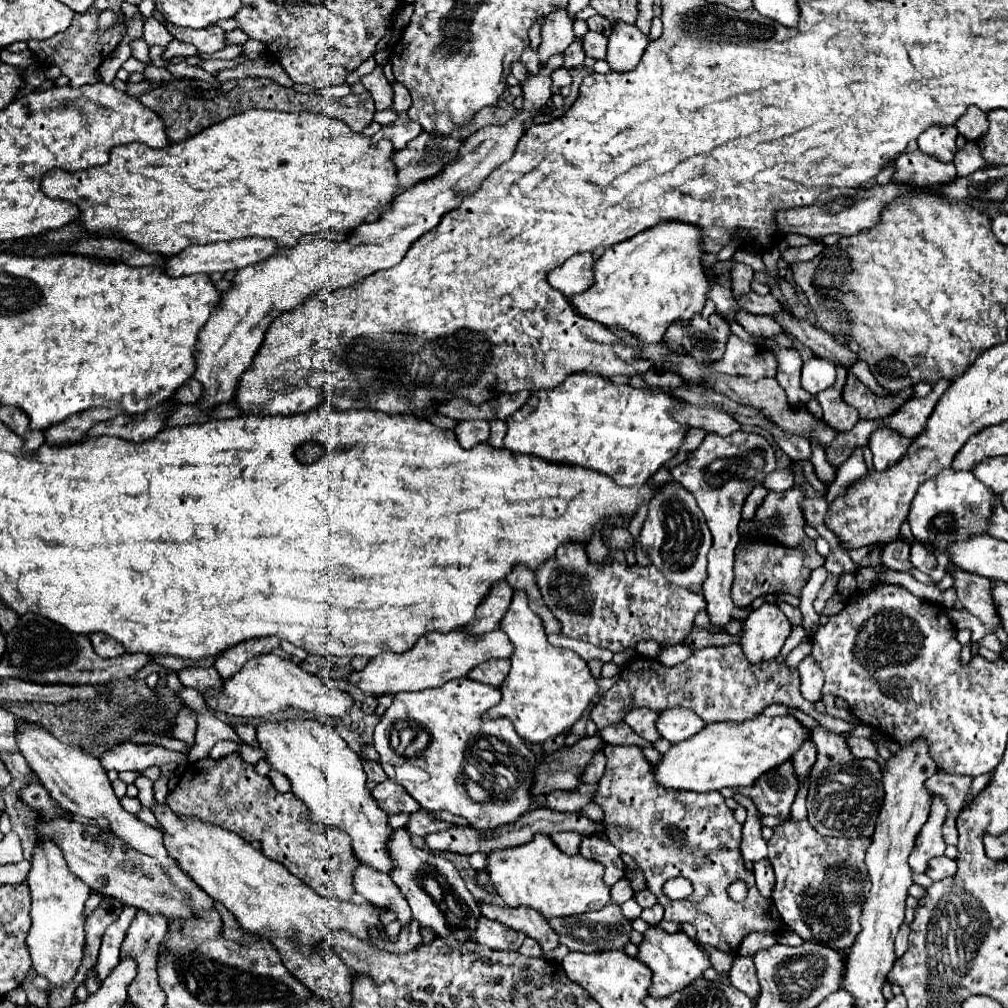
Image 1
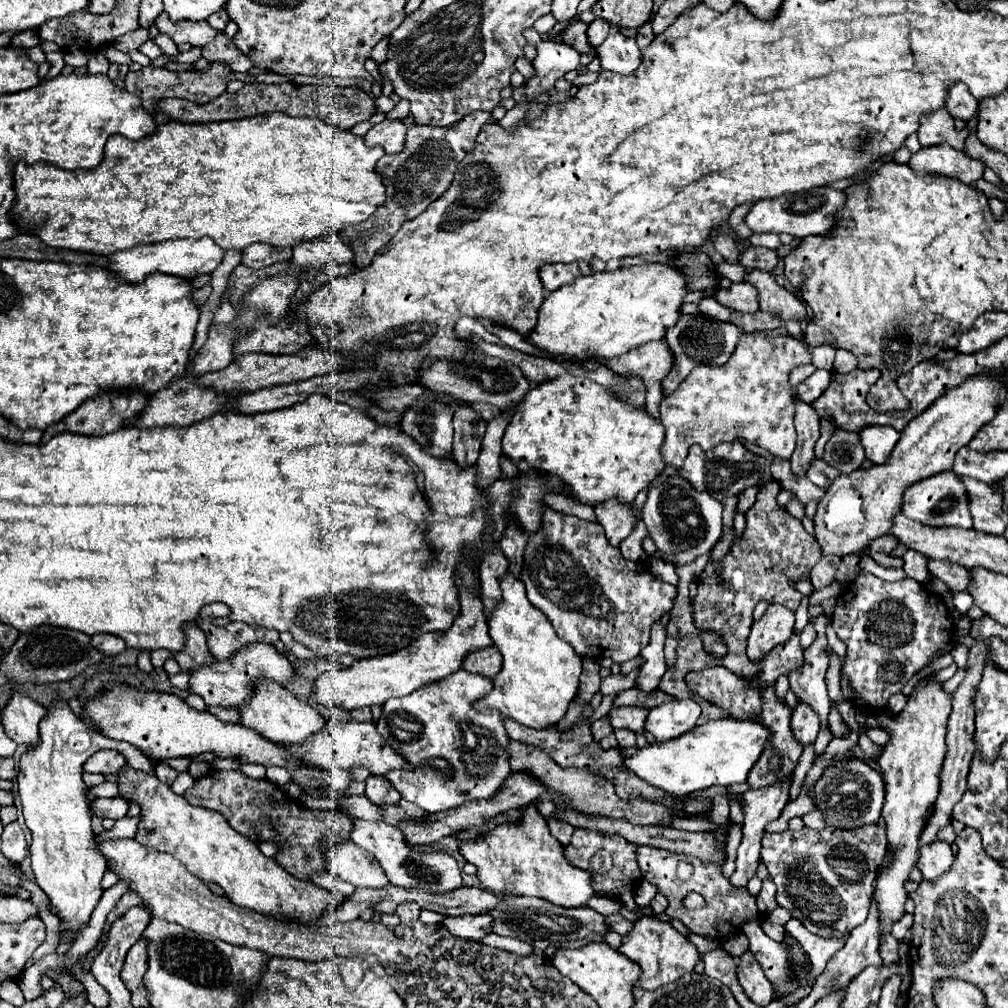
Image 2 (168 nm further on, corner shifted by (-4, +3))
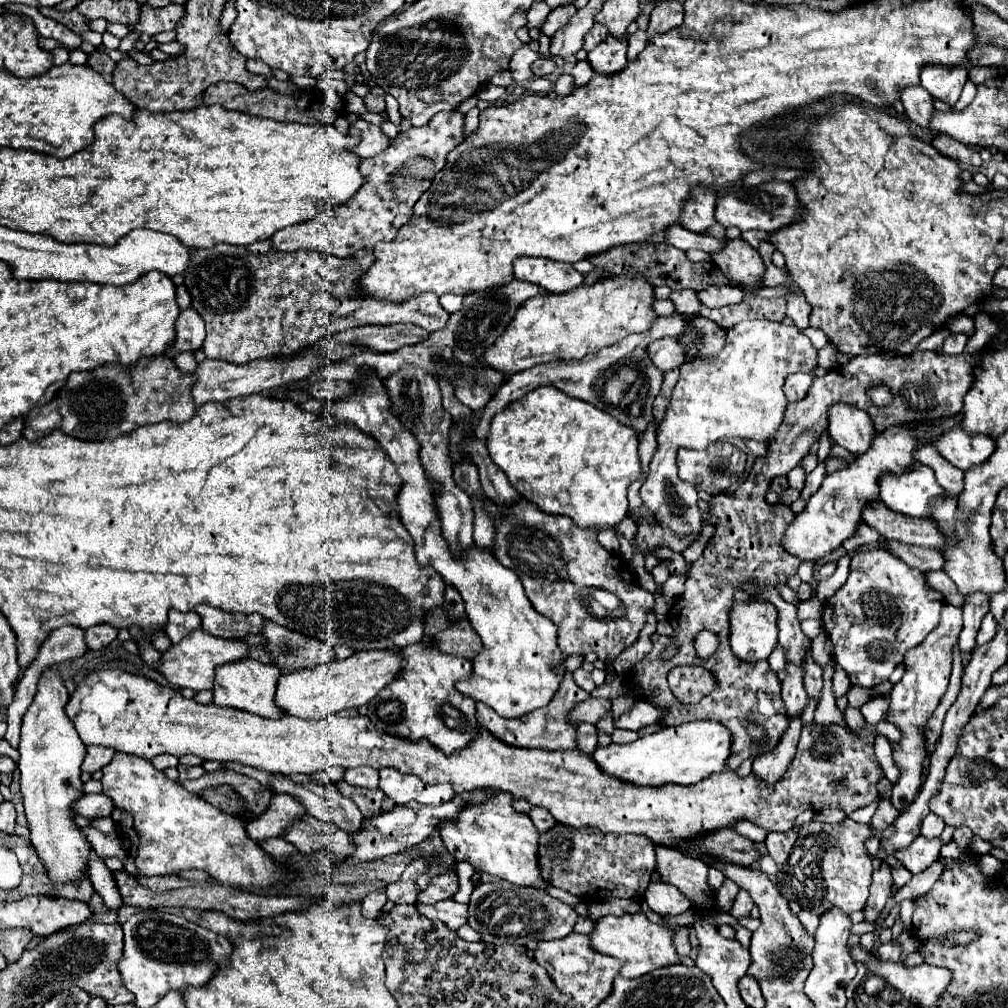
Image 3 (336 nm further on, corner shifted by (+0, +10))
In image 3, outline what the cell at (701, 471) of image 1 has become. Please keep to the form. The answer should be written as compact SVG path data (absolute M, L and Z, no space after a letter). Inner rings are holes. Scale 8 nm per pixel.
M719 441L715 445L709 445L703 451L693 451L693 449L679 449L677 465L679 465L679 477L691 485L695 485L699 491L707 491L709 495L719 495L725 493L745 475L745 461L747 455L733 447L731 443Z

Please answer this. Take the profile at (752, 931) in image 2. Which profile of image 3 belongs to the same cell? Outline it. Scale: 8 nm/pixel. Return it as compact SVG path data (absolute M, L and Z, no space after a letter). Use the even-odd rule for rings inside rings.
M741 889L741 891L737 893L737 897L735 897L735 903L733 903L729 915L731 915L735 921L741 921L743 917L749 917L749 913L751 913L753 907L755 907L755 903L753 903L751 895L749 895L745 889Z

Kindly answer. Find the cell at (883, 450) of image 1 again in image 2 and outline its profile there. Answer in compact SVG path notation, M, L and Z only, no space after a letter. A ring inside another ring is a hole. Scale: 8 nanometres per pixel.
M867 426L863 430L859 430L859 440L861 440L861 446L865 450L865 458L871 460L873 464L883 464L893 446L897 444L899 440L899 432L891 426Z

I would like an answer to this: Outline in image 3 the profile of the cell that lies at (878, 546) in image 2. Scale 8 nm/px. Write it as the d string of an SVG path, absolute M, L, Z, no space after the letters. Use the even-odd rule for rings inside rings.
M861 525L859 527L859 533L855 533L855 539L847 539L845 543L843 543L843 547L847 549L847 551L851 551L851 549L857 549L857 547L861 547L861 545L867 545L867 543L877 543L879 541L879 533L875 531L875 529L871 529L871 525Z

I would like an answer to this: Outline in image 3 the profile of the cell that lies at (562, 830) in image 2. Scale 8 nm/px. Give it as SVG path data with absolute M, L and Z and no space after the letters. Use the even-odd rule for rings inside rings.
M533 807L533 809L529 811L529 817L533 819L535 827L537 827L541 833L549 831L549 829L557 823L557 821L553 819L553 815L551 815L547 809L543 809L543 807Z

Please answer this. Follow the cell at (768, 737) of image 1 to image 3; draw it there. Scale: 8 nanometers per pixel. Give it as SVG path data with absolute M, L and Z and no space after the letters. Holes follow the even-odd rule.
M691 721L677 727L661 727L659 731L639 737L633 743L609 747L597 747L591 755L597 765L623 781L631 781L635 785L651 785L659 787L665 783L677 785L693 785L703 781L713 773L723 773L727 769L727 759L731 755L733 737L731 731L719 721Z

